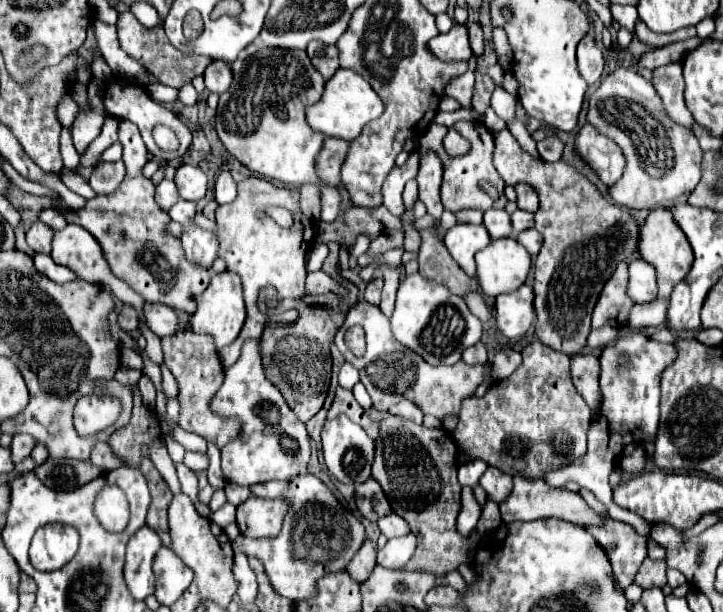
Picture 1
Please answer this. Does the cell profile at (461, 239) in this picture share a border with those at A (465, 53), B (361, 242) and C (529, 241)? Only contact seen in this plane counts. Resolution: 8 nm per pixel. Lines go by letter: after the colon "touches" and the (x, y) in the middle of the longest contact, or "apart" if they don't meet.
A: apart
B: apart
C: apart

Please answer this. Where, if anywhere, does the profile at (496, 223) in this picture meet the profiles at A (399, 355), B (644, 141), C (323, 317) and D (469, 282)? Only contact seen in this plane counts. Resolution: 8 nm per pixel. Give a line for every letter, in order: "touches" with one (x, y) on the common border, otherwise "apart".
A: apart
B: apart
C: apart
D: apart

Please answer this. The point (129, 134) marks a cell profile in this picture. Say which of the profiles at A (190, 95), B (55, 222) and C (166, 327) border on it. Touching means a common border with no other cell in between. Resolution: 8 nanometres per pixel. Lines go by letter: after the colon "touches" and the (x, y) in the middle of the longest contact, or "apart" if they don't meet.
A: apart
B: touches (63, 215)
C: touches (164, 305)

